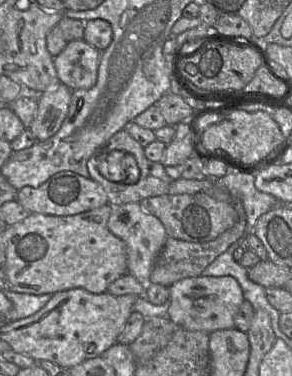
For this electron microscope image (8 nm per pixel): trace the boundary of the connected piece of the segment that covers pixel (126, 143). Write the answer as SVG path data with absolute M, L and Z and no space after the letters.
M125 129L118 131L100 146L87 162L90 178L98 182L112 206L139 203L149 197L168 194L174 180L166 172L162 162L153 162L145 155L144 147Z

